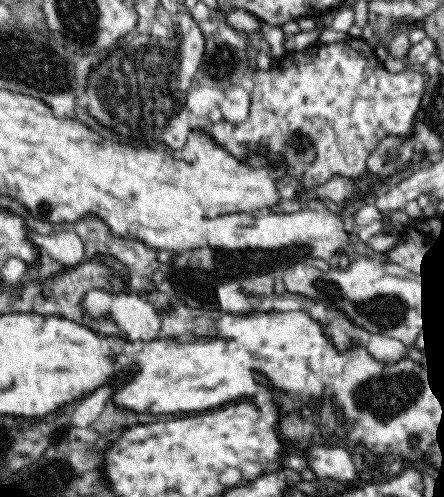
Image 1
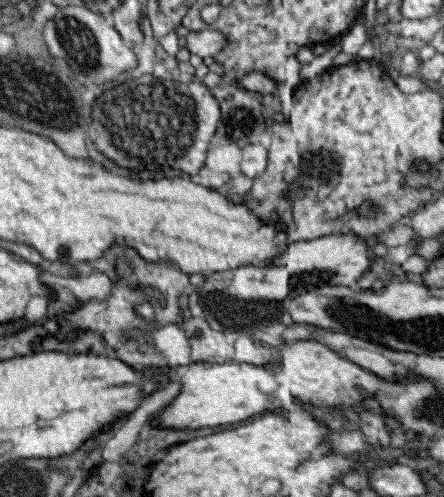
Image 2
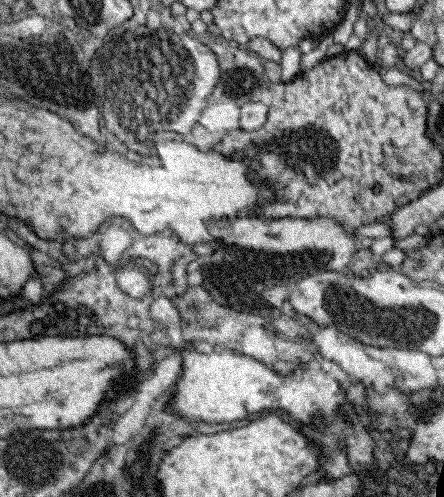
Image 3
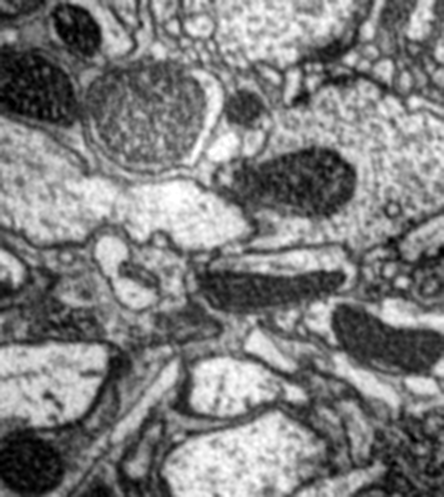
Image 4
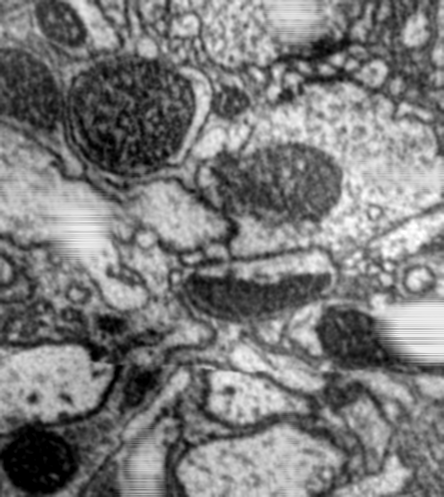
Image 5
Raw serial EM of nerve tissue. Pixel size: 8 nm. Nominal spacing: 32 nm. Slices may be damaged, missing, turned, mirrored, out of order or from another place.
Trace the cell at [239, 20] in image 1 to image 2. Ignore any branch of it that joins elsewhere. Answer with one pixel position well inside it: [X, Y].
[259, 83]

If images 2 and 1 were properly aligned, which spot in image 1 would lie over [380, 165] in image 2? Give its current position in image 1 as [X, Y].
[353, 146]

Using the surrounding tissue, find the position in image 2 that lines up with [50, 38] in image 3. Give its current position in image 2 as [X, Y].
[20, 55]

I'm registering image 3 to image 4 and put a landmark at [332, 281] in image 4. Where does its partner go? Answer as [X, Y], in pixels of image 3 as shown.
[323, 258]

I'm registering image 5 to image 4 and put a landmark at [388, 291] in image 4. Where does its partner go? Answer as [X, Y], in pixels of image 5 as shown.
[375, 287]

